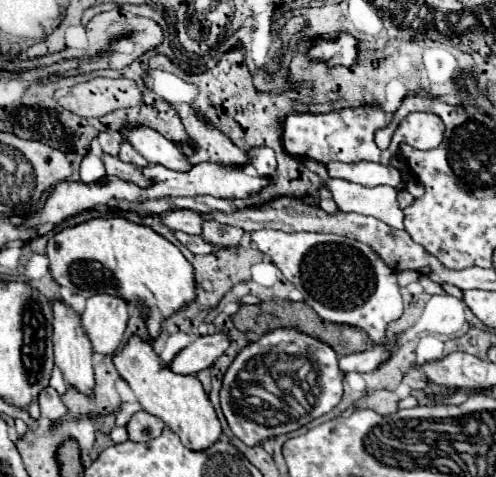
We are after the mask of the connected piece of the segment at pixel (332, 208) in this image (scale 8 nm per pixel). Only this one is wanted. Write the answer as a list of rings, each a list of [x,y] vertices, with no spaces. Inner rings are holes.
[[[322,189],[322,191],[316,195],[316,201],[318,201],[318,207],[324,209],[326,213],[330,213],[330,215],[334,215],[334,213],[338,211],[338,207],[336,207],[332,195],[330,195],[326,189]]]

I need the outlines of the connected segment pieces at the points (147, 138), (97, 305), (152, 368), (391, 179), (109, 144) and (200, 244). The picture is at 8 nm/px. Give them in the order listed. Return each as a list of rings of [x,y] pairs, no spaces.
[[[124,125],[120,133],[150,163],[160,163],[168,169],[178,169],[178,171],[188,171],[192,167],[188,159],[182,155],[182,151],[152,127]]]
[[[92,295],[82,313],[82,325],[98,355],[112,355],[120,345],[126,323],[128,305],[118,295]]]
[[[132,335],[130,341],[122,347],[122,351],[112,357],[112,361],[120,377],[126,379],[126,383],[138,397],[142,409],[158,415],[174,433],[178,433],[178,437],[188,449],[206,449],[218,441],[222,427],[196,375],[176,375],[168,365],[162,363],[152,343],[144,341],[140,335]]]
[[[356,161],[356,163],[328,163],[326,171],[330,177],[348,179],[360,185],[390,185],[394,189],[404,189],[406,181],[402,179],[400,171],[390,165],[378,165],[372,161]]]
[[[100,133],[98,135],[98,143],[102,147],[104,153],[110,153],[110,155],[118,155],[118,149],[120,149],[120,139],[112,133]]]
[[[182,231],[174,233],[176,239],[186,245],[192,253],[200,253],[200,255],[208,255],[208,253],[216,253],[218,247],[214,243],[204,243],[204,239],[200,235],[184,235]]]

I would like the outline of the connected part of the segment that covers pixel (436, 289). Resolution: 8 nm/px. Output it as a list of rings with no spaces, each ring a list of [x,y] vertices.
[[[420,275],[419,282],[423,288],[423,291],[430,295],[444,294],[442,286],[436,282],[433,282],[424,275]]]

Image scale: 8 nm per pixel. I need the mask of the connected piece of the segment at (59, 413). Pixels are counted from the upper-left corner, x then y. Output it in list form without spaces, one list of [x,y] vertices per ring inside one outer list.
[[[52,387],[42,389],[40,395],[38,395],[38,401],[40,401],[40,413],[42,413],[42,417],[50,419],[50,421],[56,421],[56,419],[64,417],[66,411],[68,411],[68,407],[62,403],[58,391],[52,389]]]

